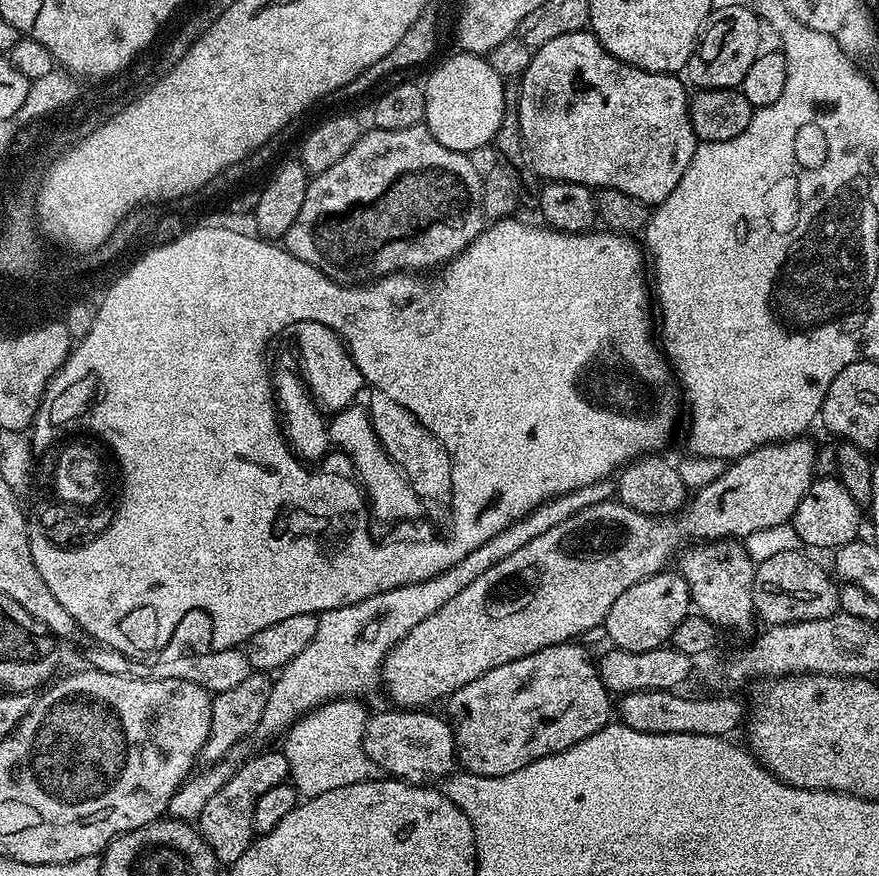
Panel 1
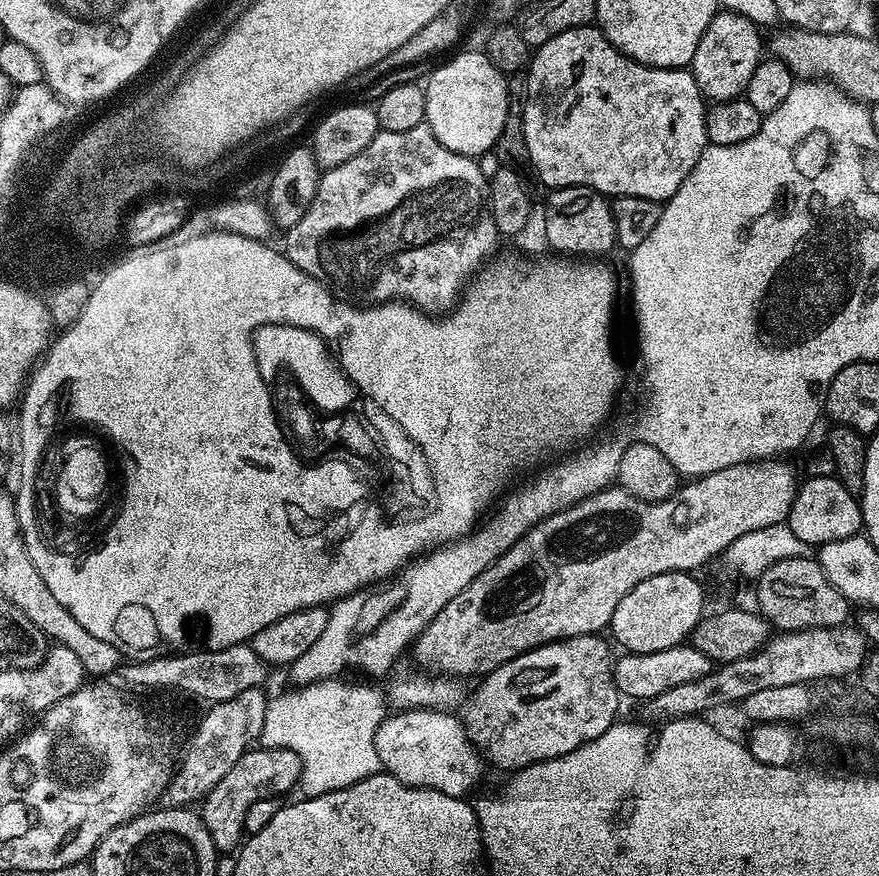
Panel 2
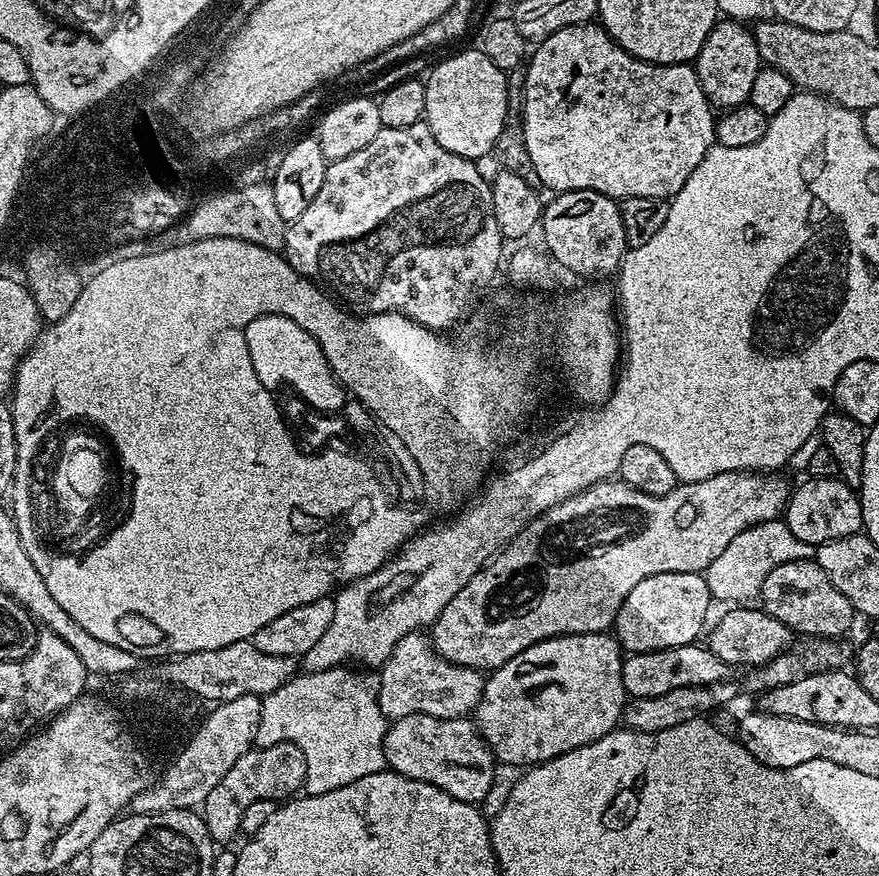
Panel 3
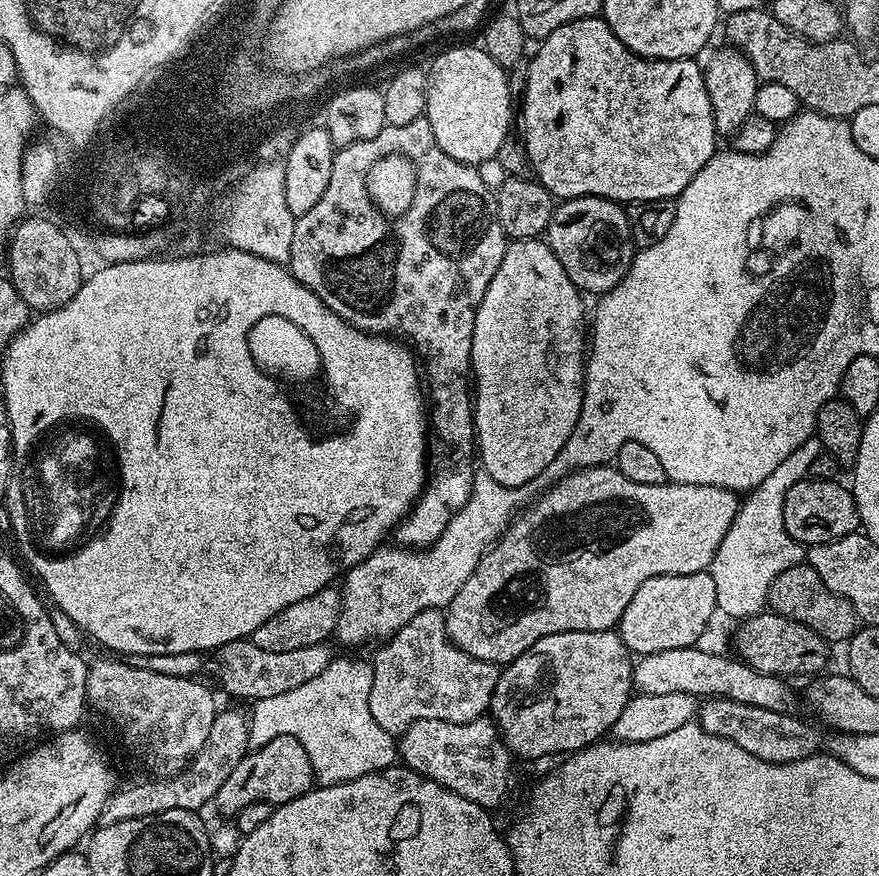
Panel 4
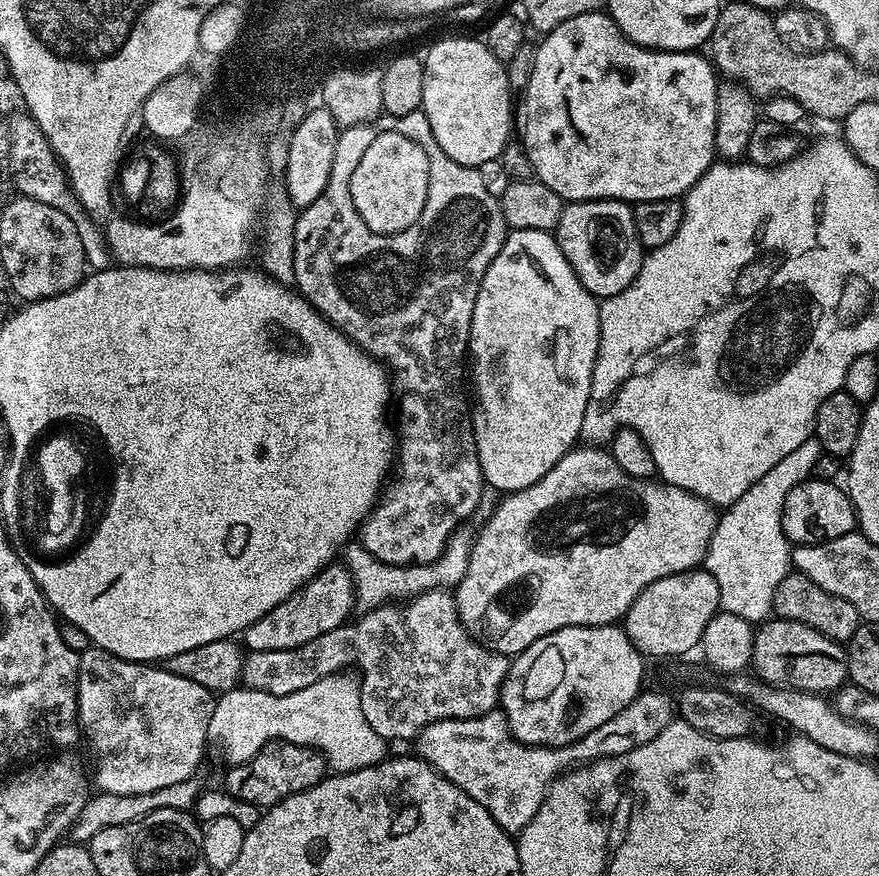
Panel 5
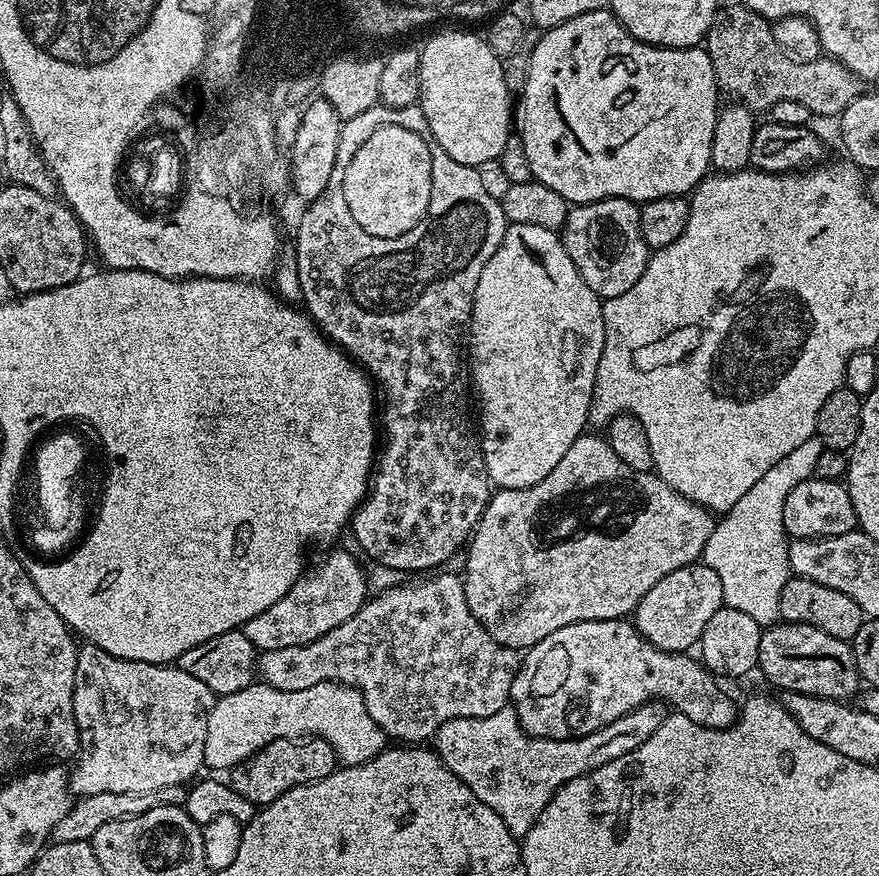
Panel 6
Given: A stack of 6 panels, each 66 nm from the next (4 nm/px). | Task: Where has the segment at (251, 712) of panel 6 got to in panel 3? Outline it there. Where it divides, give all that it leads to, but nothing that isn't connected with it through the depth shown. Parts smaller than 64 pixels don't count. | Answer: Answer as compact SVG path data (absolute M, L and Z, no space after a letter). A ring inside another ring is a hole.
M341 666L321 672L297 674L262 700L262 714L258 718L255 747L265 748L278 742L290 742L306 754L306 778L303 791L309 796L326 794L335 788L358 782L366 774L385 771L382 724L379 719L364 716L360 720L360 696L373 695L374 680L360 672L351 672L351 667Z

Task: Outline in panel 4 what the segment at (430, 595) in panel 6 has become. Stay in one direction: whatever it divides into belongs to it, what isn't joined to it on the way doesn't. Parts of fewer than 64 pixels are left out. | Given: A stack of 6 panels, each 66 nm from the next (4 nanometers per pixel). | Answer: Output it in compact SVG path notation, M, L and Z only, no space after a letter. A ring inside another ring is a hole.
M422 610L406 626L387 637L370 656L372 698L378 702L378 719L389 737L399 737L419 720L465 724L481 719L491 709L501 669L454 646L448 638L444 618L443 611ZM248 638L235 640L218 649L217 656L220 657L216 660L216 676L221 686L240 700L255 702L262 698L274 698L274 694L286 694L286 690L294 690L294 686L302 686L302 682L318 678L318 674L322 674L334 659L334 652L328 647L327 643L322 643L302 646L302 650L275 652L254 646Z

